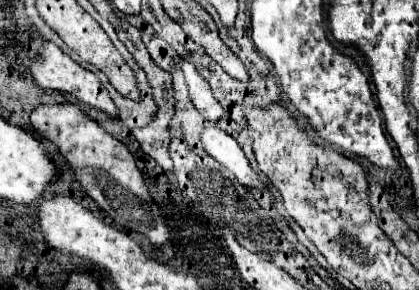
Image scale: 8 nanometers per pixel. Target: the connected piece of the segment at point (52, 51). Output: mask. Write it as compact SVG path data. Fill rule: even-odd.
M48 42L44 44L44 50L42 54L34 60L32 64L32 76L36 80L38 86L42 88L50 88L50 90L58 90L58 92L68 92L72 96L76 96L78 100L94 106L94 108L100 108L102 112L110 114L112 118L118 118L118 110L116 110L116 104L112 102L108 90L100 84L98 76L86 68L82 68L78 62L74 62L70 56L66 56L56 44Z

